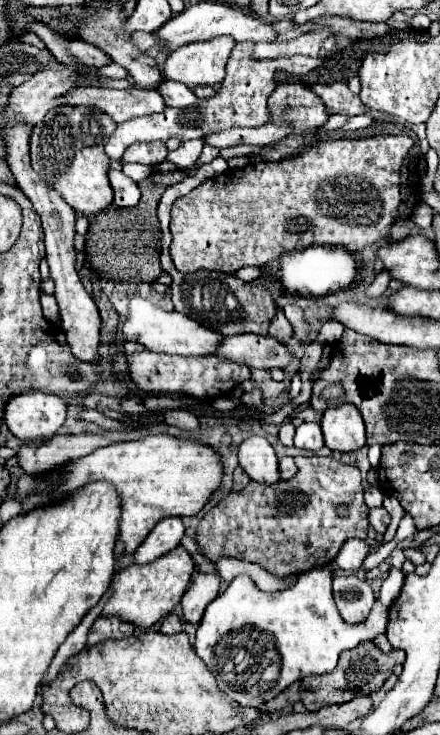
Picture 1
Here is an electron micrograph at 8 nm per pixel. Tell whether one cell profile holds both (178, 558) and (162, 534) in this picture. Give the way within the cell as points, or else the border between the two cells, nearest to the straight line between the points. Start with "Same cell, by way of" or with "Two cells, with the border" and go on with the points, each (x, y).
Two cells, with the border (134, 562), (141, 565), (150, 563), (181, 544)

